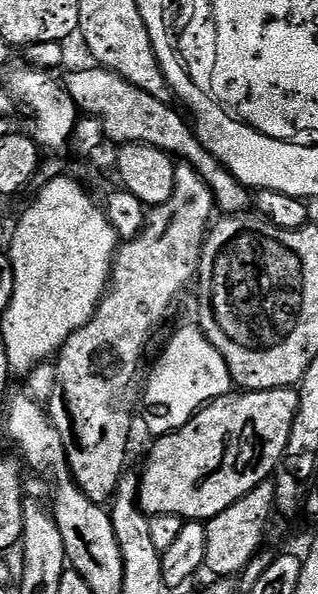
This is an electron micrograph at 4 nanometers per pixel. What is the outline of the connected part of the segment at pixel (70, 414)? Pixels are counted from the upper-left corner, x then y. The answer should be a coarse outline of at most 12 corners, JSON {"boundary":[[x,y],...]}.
{"boundary":[[191,165],[118,247],[55,360],[49,420],[74,483],[112,501],[121,399],[198,275],[215,216]]}

